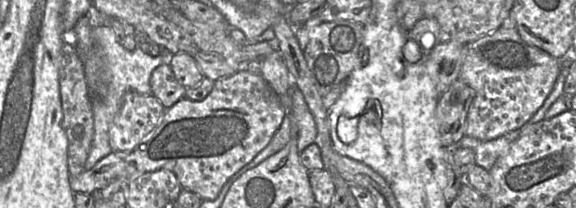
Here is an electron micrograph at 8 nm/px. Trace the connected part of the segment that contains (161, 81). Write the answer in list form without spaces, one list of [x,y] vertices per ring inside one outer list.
[[[168,63],[158,66],[151,74],[150,86],[154,95],[167,109],[185,98],[187,88],[181,85]]]

